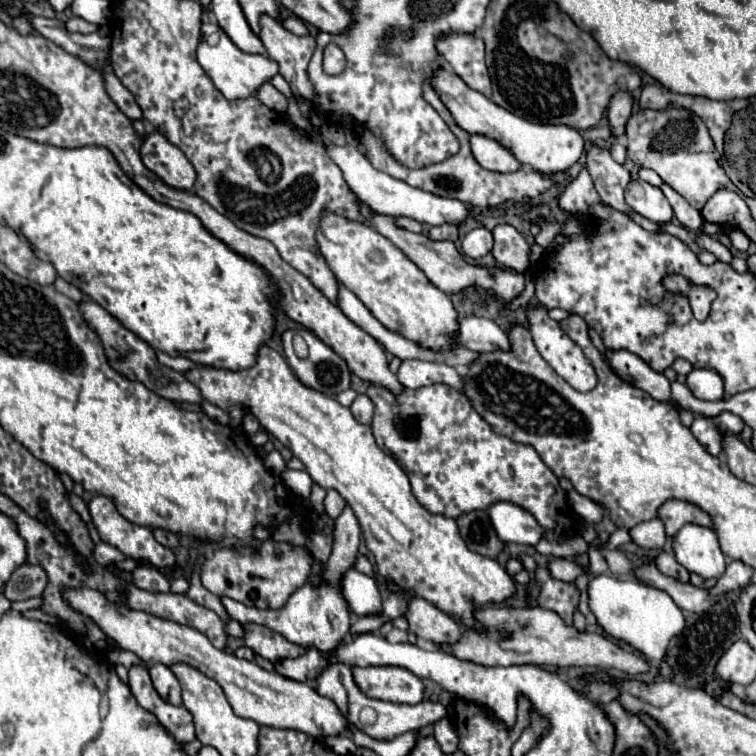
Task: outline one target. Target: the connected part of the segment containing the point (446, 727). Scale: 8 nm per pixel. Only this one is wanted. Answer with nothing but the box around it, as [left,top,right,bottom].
[434,718,458,754]

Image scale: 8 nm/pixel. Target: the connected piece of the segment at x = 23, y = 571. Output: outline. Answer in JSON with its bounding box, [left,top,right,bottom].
[4,564,46,602]

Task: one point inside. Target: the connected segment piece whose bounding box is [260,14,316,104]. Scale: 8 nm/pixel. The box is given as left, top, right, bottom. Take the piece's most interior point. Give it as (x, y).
(292, 53)

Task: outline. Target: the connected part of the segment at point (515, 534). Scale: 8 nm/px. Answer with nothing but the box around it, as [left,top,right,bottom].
[488,502,544,546]

